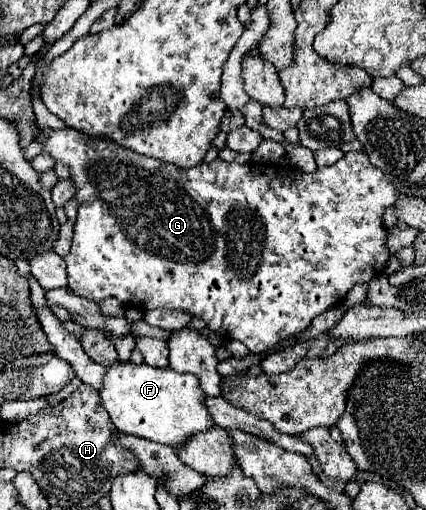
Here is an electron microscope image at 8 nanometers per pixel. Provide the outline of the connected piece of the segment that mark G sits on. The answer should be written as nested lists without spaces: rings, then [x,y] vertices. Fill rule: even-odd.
[[[37,120],[31,124],[35,126],[33,140],[43,146],[43,154],[49,154],[55,158],[55,162],[61,162],[69,166],[71,170],[71,182],[75,182],[75,200],[79,204],[77,208],[77,222],[75,222],[75,236],[71,242],[71,250],[65,256],[67,262],[67,274],[69,274],[69,288],[93,302],[101,302],[103,298],[119,298],[125,306],[135,306],[141,310],[155,310],[155,308],[169,308],[169,310],[181,310],[191,316],[201,318],[209,330],[221,334],[223,338],[235,338],[243,342],[251,354],[263,354],[269,346],[277,344],[283,338],[289,338],[297,332],[303,332],[315,316],[325,312],[331,306],[337,306],[345,294],[355,284],[371,282],[373,276],[381,274],[387,264],[387,230],[383,228],[383,212],[387,206],[391,206],[397,198],[397,190],[393,184],[383,176],[381,170],[371,166],[365,152],[345,152],[345,156],[331,166],[321,166],[313,174],[295,170],[293,166],[263,166],[263,164],[237,164],[237,162],[225,162],[225,160],[213,160],[203,162],[201,166],[191,168],[191,180],[189,172],[185,168],[163,164],[155,158],[139,156],[131,150],[125,150],[109,140],[93,140],[91,136],[75,130],[75,128],[47,128],[39,126]]]

